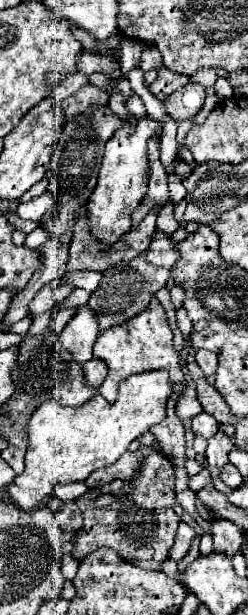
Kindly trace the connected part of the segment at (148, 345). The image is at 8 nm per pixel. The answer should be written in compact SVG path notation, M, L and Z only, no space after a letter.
M153 297L149 301L147 309L141 311L137 317L131 317L125 323L113 325L107 331L103 331L99 335L99 339L97 339L97 343L95 343L93 357L103 359L107 369L109 369L107 379L103 381L101 391L99 391L107 401L115 401L115 393L117 393L119 381L127 379L133 373L167 369L169 377L173 379L173 385L183 381L183 371L181 371L181 365L179 365L179 355L173 349L173 333L171 333L165 309L157 301L157 297Z

